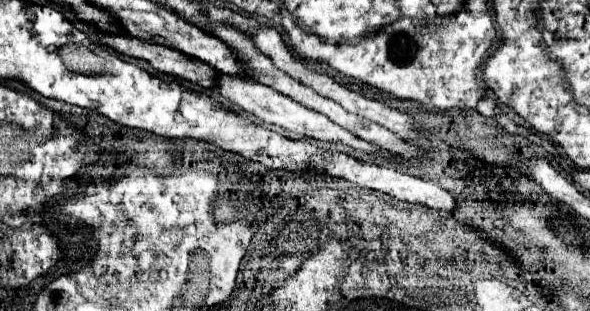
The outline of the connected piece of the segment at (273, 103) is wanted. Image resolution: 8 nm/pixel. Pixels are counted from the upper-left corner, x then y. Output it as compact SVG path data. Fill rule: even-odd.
M224 75L224 81L216 79L216 89L220 91L220 95L224 99L228 99L230 103L234 105L240 105L244 111L256 115L258 119L262 119L264 123L274 123L274 125L280 125L284 129L290 129L294 133L300 133L304 137L312 137L312 139L320 139L320 141L340 141L344 145L350 145L352 149L358 149L358 151L366 151L366 153L374 153L378 151L376 145L368 143L368 141L362 141L358 139L356 135L348 133L346 129L342 129L340 125L332 123L328 117L312 111L312 109L306 109L302 105L298 105L296 101L284 97L282 93L274 91L272 87L266 87L254 79L246 79L246 77L232 77L232 75Z

